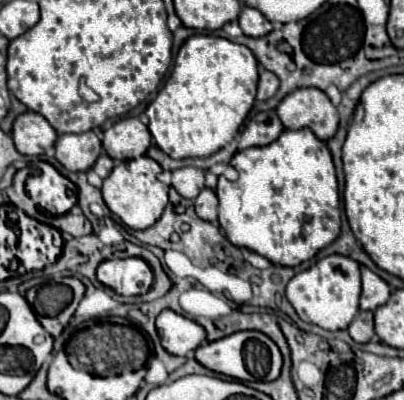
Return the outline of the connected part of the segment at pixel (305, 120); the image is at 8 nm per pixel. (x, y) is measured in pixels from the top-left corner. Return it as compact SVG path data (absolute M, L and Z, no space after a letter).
M301 87L291 91L277 105L277 115L285 129L311 129L321 141L335 135L339 117L329 97L315 87Z

